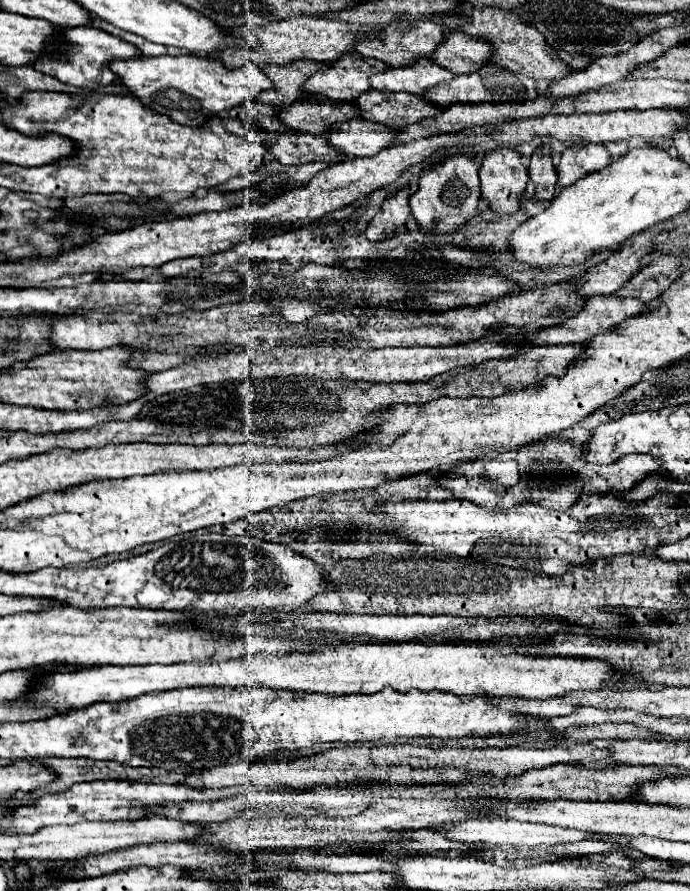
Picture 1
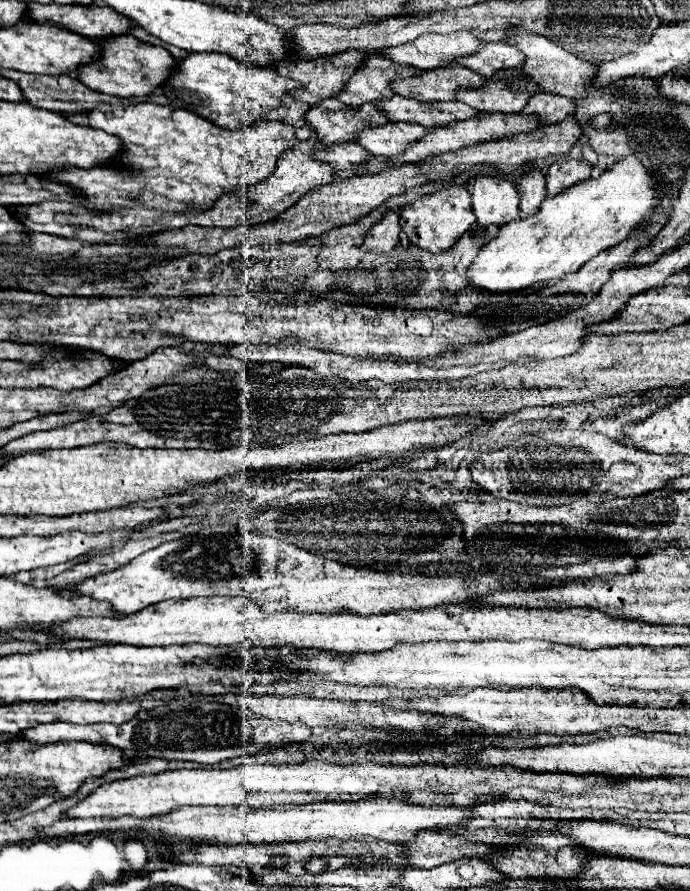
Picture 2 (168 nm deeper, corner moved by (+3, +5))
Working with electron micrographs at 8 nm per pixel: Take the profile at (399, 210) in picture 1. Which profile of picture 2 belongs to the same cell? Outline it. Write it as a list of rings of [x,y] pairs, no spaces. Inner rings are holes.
[[[387,212],[385,218],[367,232],[361,248],[387,254],[399,244],[399,234],[401,234],[399,214],[397,212]]]

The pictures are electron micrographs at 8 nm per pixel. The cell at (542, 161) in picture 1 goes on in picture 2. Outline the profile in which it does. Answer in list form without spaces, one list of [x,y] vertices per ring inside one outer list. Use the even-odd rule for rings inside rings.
[[[529,170],[521,178],[517,190],[519,190],[519,198],[521,198],[519,210],[523,212],[523,216],[531,216],[531,214],[539,212],[539,206],[547,196],[545,174],[541,170]]]

